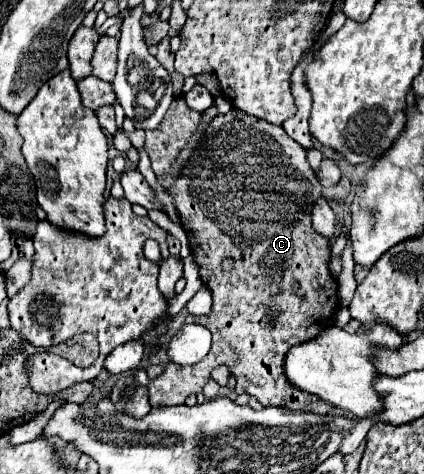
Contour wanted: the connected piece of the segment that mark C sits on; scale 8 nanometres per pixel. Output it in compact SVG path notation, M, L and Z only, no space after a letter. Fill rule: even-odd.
M230 110L228 114L218 114L206 128L206 132L202 134L200 138L200 144L198 148L192 152L190 160L186 162L184 170L180 172L180 176L176 178L176 182L168 188L170 196L174 198L174 206L180 214L180 222L182 222L182 228L188 236L188 242L190 242L190 250L194 254L194 260L198 264L198 270L200 270L200 278L202 282L206 284L206 288L212 292L212 312L206 314L206 316L186 316L184 324L202 324L206 326L210 332L212 332L212 350L198 362L198 364L192 364L192 366L176 366L176 364L168 364L168 368L154 380L150 380L148 384L148 390L150 390L150 404L152 406L174 406L174 404L184 404L184 400L190 396L190 394L198 394L202 392L204 384L208 382L210 378L210 372L220 366L220 364L226 364L230 368L230 372L234 374L236 378L236 388L234 392L236 394L250 394L254 396L262 406L282 406L282 408L292 408L292 410L308 410L308 412L314 412L314 414L330 414L330 410L334 408L332 404L328 404L326 400L320 400L318 396L312 396L310 392L300 392L300 388L292 388L292 384L288 384L288 378L284 378L284 356L288 354L288 350L300 342L308 342L308 340L314 340L318 338L326 328L334 326L334 320L336 320L336 314L340 308L340 300L338 300L338 282L336 278L330 274L330 268L328 268L328 262L330 262L330 240L320 236L314 228L312 228L312 222L310 222L310 212L312 212L312 204L320 198L320 192L322 192L322 186L320 182L316 180L316 174L314 170L310 168L310 164L306 162L306 152L304 148L294 142L282 126L274 126L266 120L260 120L260 118L252 118L252 116L244 116L244 112L240 110ZM224 258L232 258L234 260L234 268L230 272L224 272L222 270L222 260ZM298 282L298 290L294 292L292 290L292 284Z

